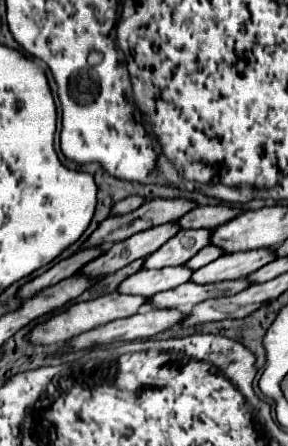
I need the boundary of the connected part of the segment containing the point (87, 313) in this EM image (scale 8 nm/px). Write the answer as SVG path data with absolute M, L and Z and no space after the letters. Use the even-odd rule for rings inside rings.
M111 293L111 295L103 295L99 299L93 299L93 301L87 301L87 303L75 303L71 305L65 313L59 313L55 317L51 317L47 323L35 327L31 333L29 333L29 339L33 339L33 343L43 343L43 345L53 345L57 341L67 341L75 335L81 335L93 327L99 327L99 325L105 325L105 323L111 323L115 319L123 319L123 317L129 317L133 313L137 313L143 305L147 305L149 299L145 297L137 297L137 295L121 295L121 293Z

